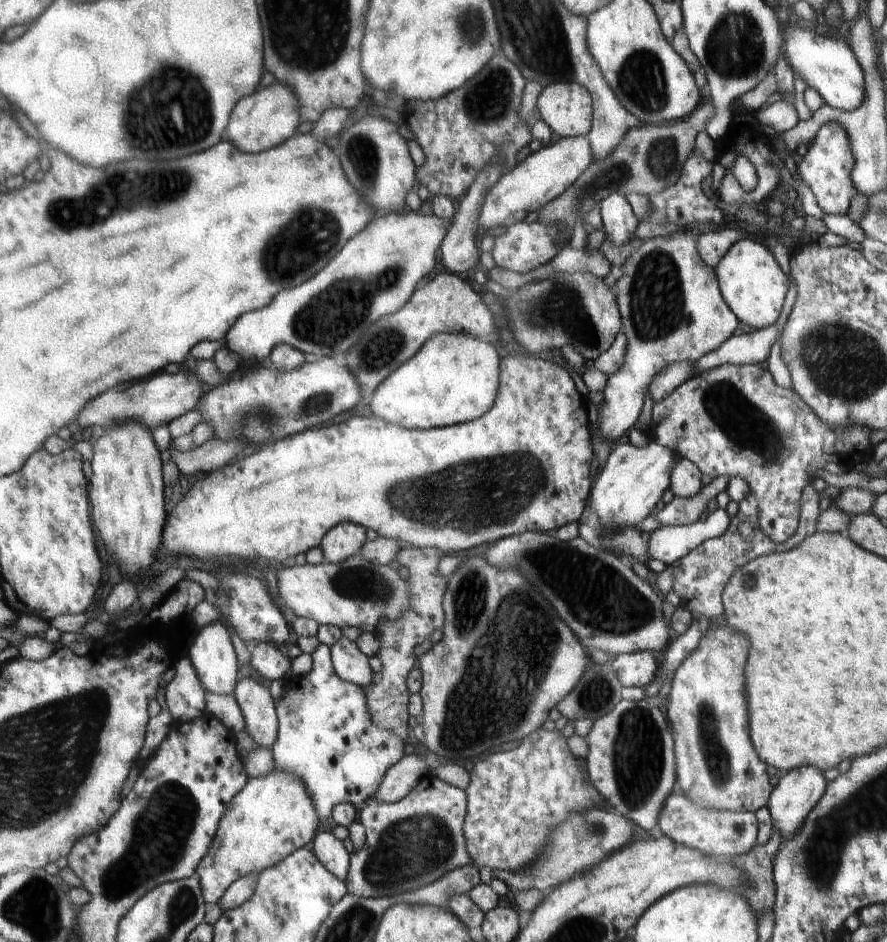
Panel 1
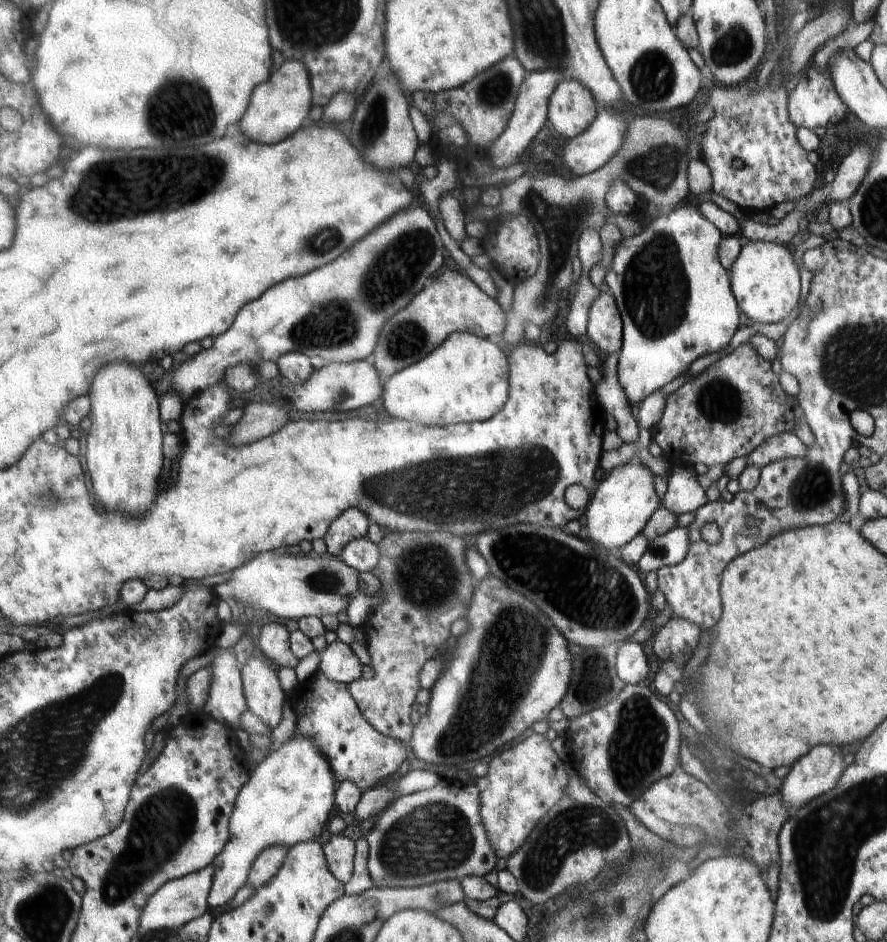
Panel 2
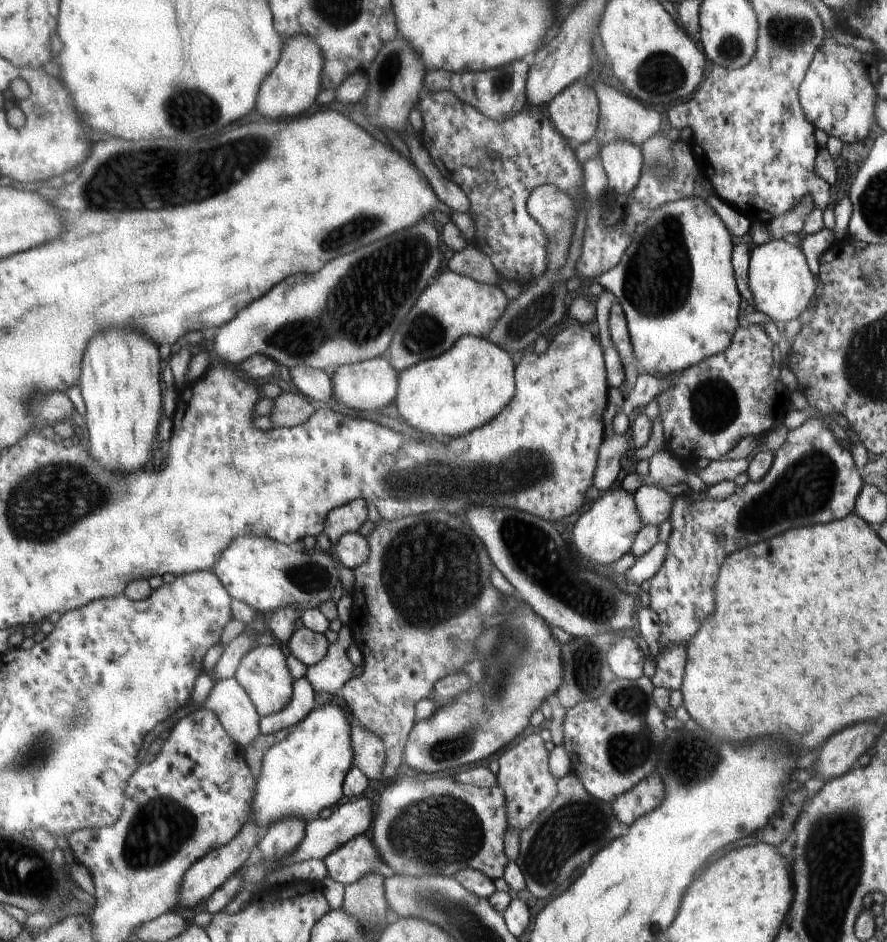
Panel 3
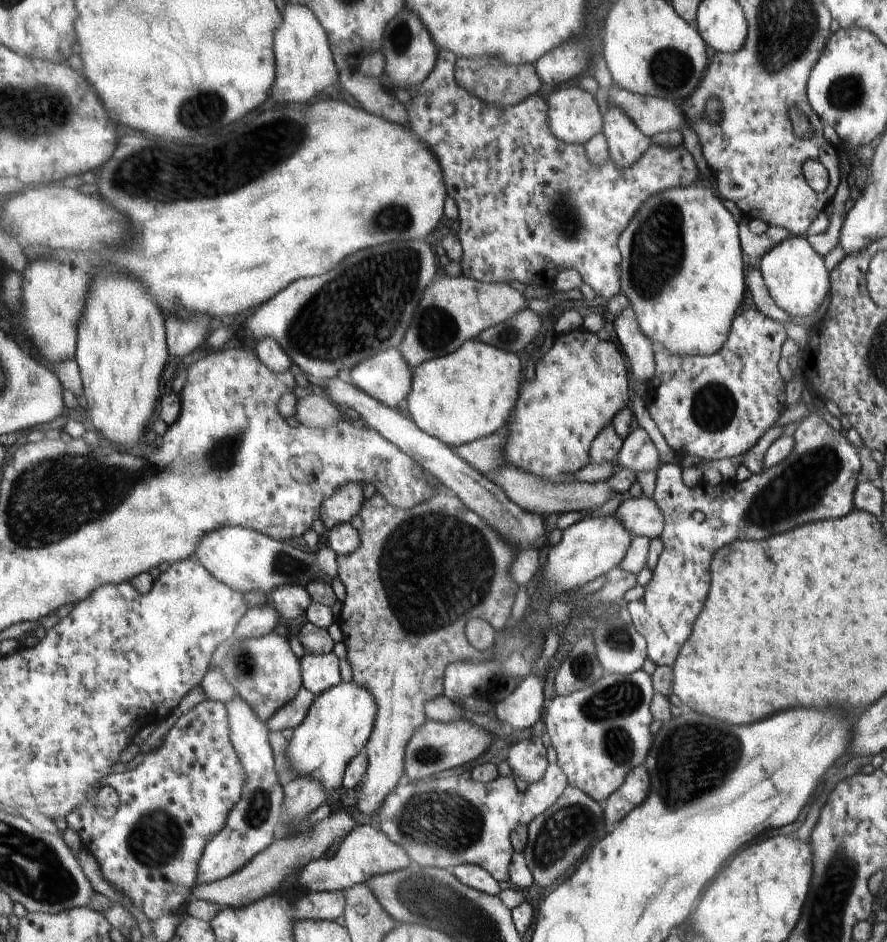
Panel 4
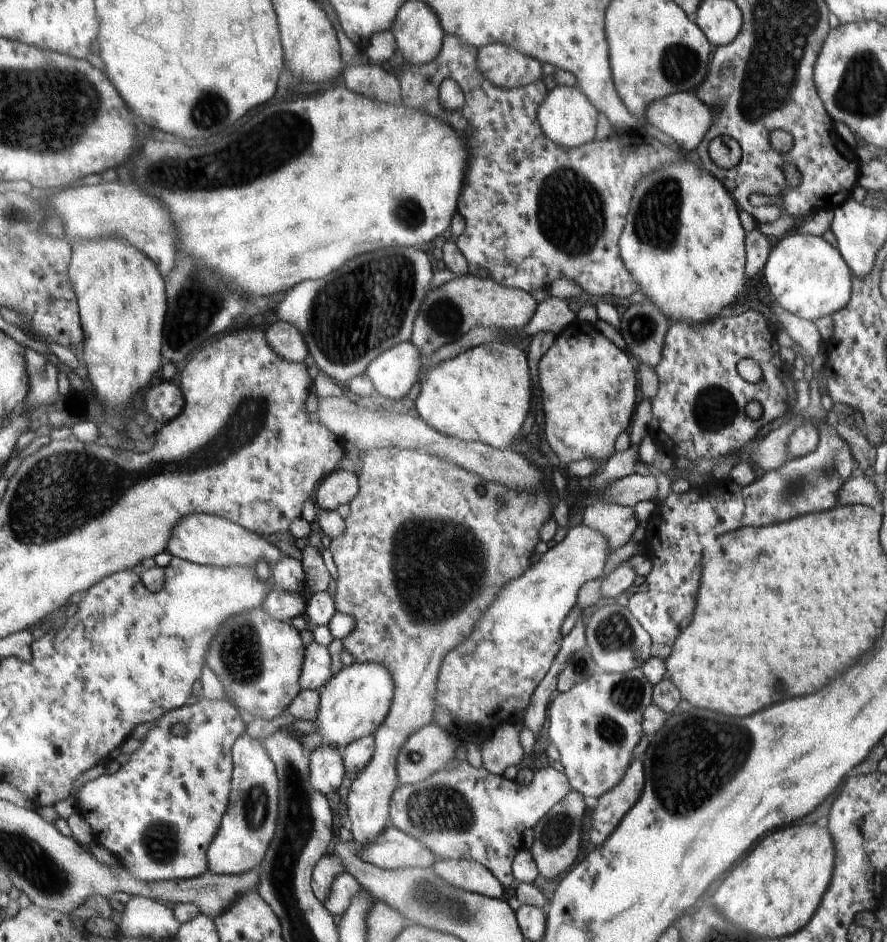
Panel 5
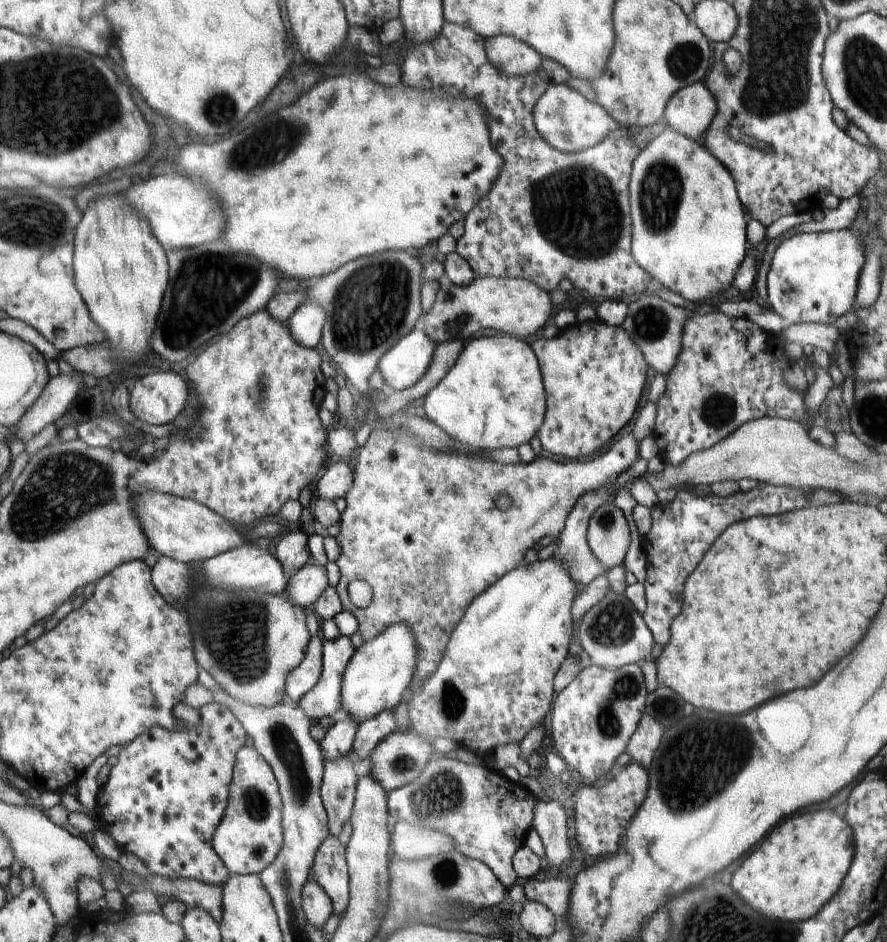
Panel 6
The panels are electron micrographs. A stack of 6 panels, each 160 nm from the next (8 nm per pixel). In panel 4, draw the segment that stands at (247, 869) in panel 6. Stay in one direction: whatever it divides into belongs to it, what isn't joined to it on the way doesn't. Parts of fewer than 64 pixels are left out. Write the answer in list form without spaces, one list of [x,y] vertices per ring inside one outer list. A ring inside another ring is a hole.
[[[235,694],[234,698],[226,703],[230,716],[230,738],[232,738],[233,746],[236,748],[238,758],[241,759],[242,766],[245,767],[247,781],[245,784],[245,792],[242,793],[240,801],[234,805],[234,808],[228,813],[224,828],[208,842],[208,848],[204,850],[204,856],[200,860],[198,870],[198,884],[211,883],[237,872],[248,865],[258,853],[264,852],[270,845],[273,844],[275,826],[281,820],[286,820],[285,815],[285,794],[282,794],[282,786],[276,778],[274,772],[274,758],[272,758],[272,750],[268,744],[268,728],[266,723],[258,718],[258,715],[253,710],[245,699]]]

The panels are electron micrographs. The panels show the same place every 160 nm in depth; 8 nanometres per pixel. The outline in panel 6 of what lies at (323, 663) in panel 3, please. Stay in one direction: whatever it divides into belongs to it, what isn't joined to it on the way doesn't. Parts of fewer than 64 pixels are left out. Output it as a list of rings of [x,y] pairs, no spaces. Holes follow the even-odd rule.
[[[313,636],[309,654],[300,665],[289,673],[285,684],[286,696],[297,702],[318,682],[323,669],[323,640]]]

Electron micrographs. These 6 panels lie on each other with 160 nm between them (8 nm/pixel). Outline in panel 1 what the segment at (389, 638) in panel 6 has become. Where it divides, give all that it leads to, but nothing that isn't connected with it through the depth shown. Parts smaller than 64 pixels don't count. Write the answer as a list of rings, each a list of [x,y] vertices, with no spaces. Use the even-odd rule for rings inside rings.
[[[274,768],[266,776],[250,778],[250,781],[246,782],[245,789],[233,799],[232,805],[228,806],[226,814],[220,820],[212,846],[198,864],[196,873],[201,879],[206,903],[210,906],[219,903],[233,883],[241,877],[277,866],[278,862],[285,861],[290,854],[297,852],[298,848],[306,847],[306,844],[314,838],[314,830],[320,824],[320,818],[313,796],[309,794],[309,787],[300,778],[290,774],[290,770]]]

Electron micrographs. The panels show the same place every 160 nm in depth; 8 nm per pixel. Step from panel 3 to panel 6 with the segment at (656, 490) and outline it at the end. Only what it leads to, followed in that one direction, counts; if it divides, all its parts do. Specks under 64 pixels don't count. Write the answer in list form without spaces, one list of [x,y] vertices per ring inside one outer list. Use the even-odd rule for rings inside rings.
[[[604,503],[592,513],[587,528],[587,543],[605,572],[623,564],[630,544],[630,527],[616,504]]]

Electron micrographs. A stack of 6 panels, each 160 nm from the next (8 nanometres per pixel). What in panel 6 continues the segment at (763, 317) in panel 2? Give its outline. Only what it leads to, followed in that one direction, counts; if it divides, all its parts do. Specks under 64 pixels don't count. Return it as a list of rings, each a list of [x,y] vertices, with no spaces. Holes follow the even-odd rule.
[[[849,229],[839,230],[838,232],[819,232],[819,233],[797,233],[791,238],[786,238],[777,248],[772,259],[770,270],[767,274],[767,293],[770,308],[773,308],[781,318],[788,324],[800,323],[822,323],[825,325],[834,325],[839,316],[853,310],[855,306],[855,296],[858,290],[858,279],[862,265],[864,264],[864,249],[865,243],[861,235],[855,235]]]

